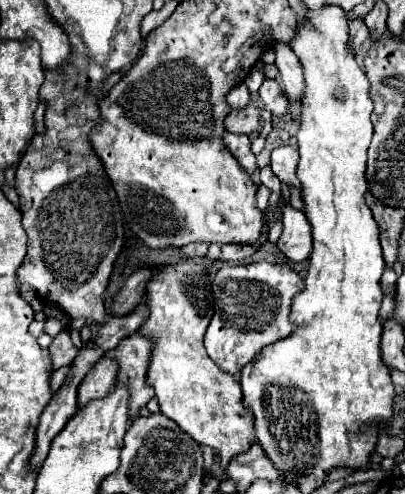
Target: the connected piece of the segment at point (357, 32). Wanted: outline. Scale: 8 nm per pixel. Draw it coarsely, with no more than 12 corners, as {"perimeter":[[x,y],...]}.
{"perimeter":[[364,22],[350,24],[352,52],[358,52],[368,36]]}

